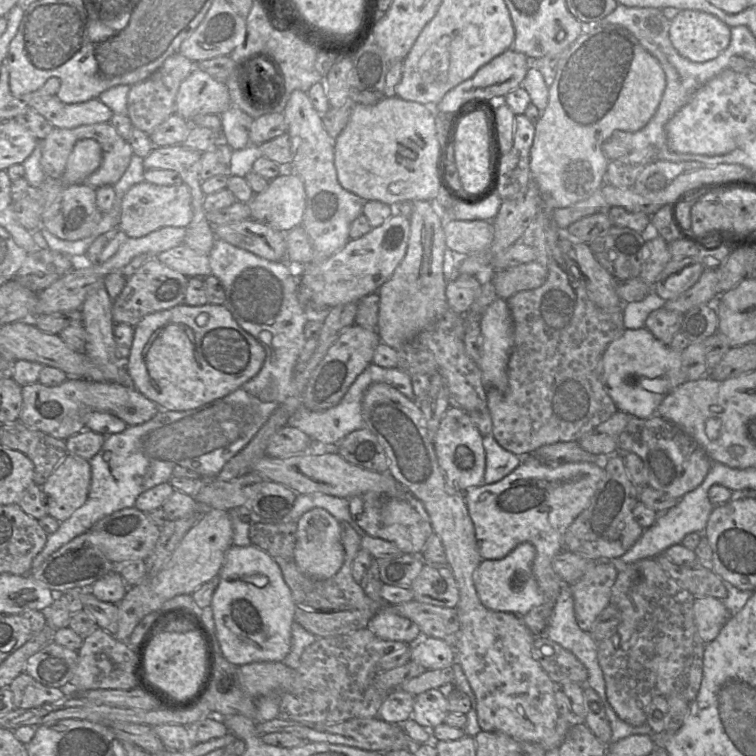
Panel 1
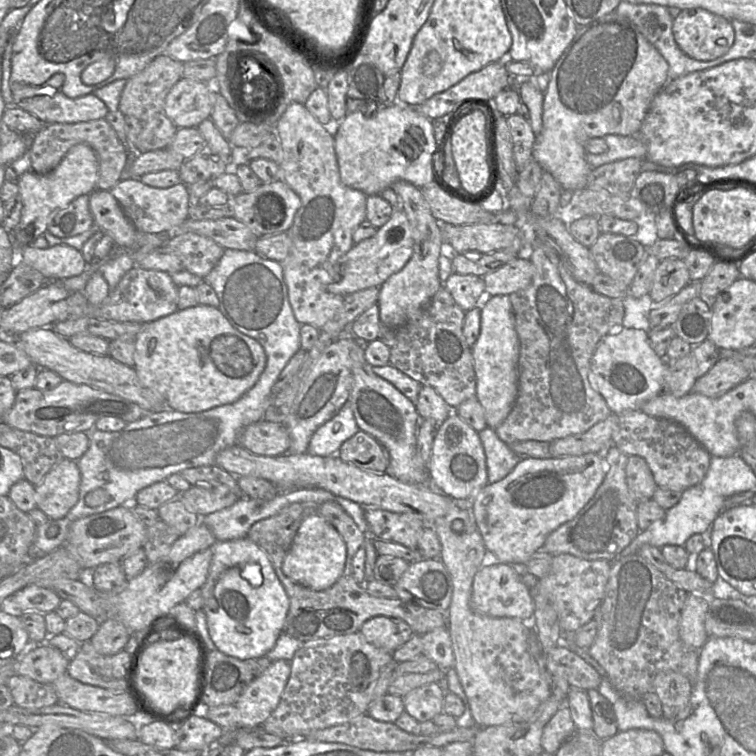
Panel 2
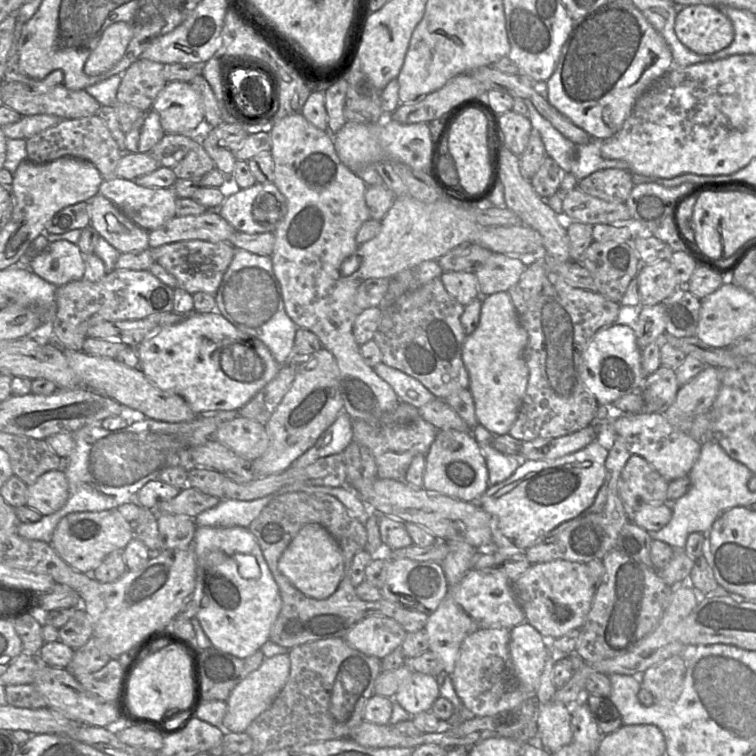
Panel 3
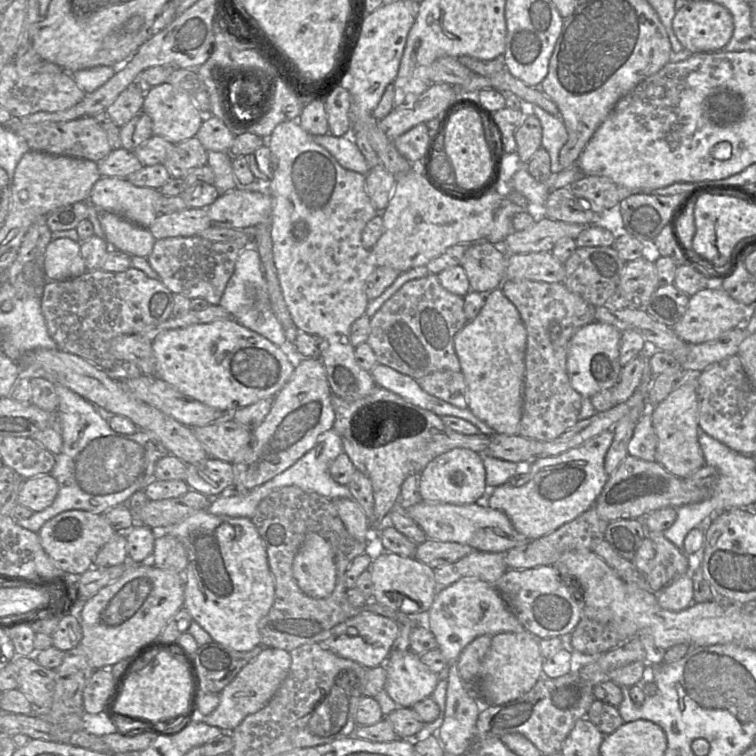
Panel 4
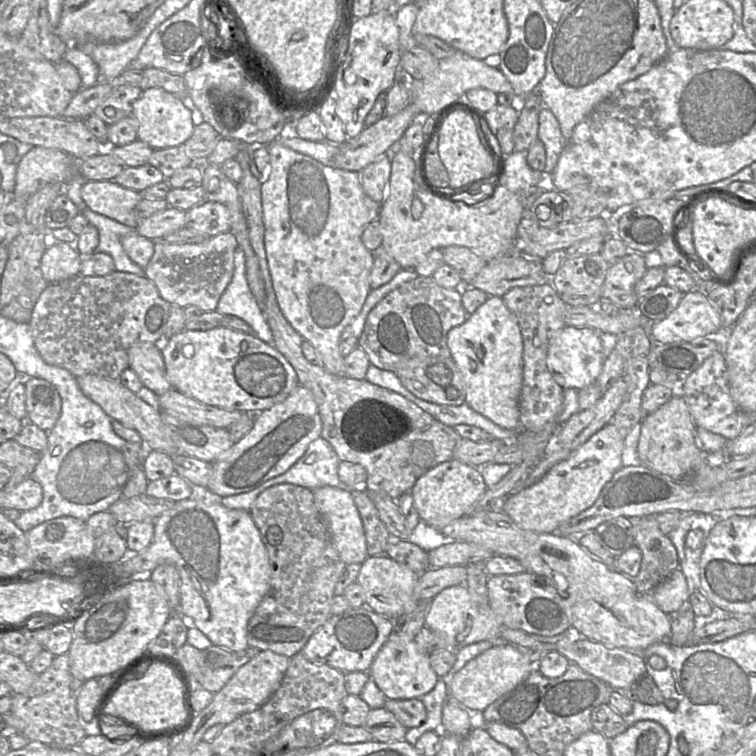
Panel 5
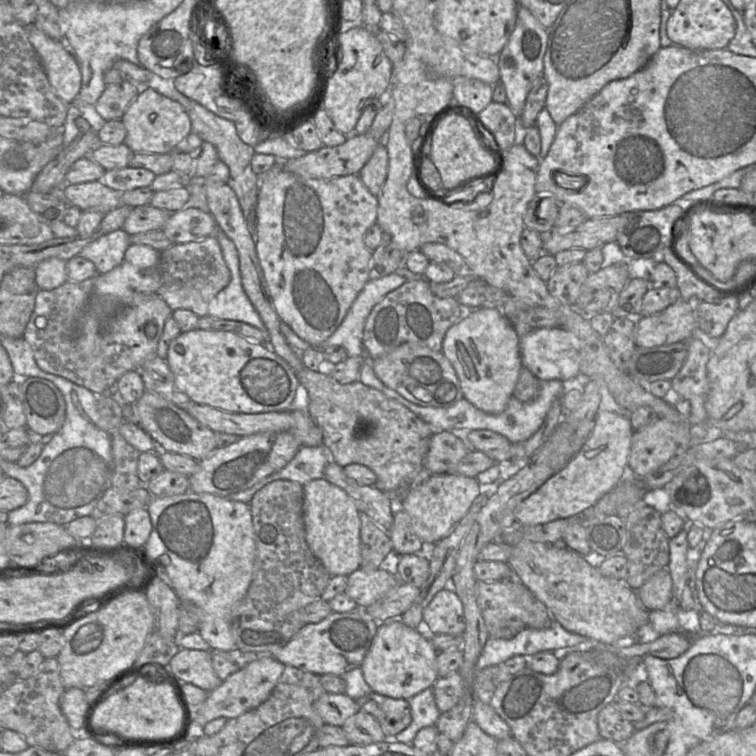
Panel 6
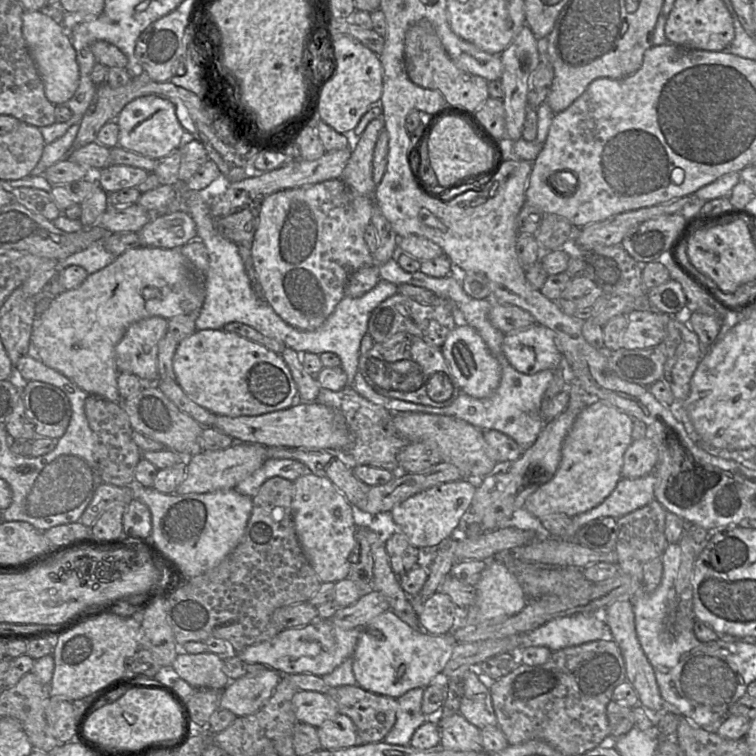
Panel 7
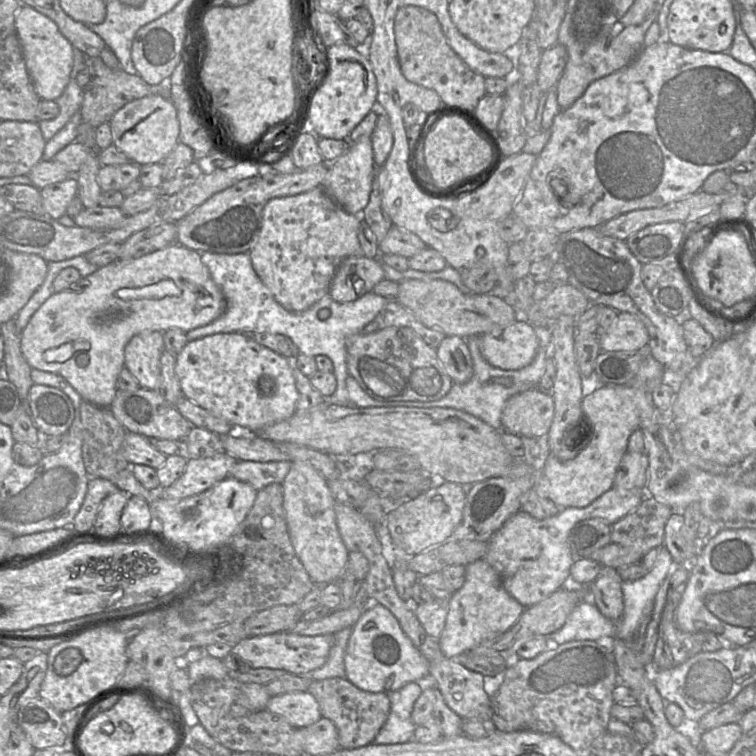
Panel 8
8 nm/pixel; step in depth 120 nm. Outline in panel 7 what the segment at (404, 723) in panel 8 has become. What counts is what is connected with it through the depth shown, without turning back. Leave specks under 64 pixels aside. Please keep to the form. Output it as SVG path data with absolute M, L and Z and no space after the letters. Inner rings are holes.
M414 688L397 698L395 724L382 741L392 745L410 745L416 729L427 720L434 718L427 717L421 711L424 691L423 688Z

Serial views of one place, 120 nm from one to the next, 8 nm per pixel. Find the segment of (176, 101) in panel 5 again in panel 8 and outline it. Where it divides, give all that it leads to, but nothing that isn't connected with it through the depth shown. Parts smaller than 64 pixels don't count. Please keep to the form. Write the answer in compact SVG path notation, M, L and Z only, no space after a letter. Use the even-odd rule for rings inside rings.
M151 94L132 100L119 109L108 123L113 144L139 166L160 163L179 142L179 122L173 103L161 95Z

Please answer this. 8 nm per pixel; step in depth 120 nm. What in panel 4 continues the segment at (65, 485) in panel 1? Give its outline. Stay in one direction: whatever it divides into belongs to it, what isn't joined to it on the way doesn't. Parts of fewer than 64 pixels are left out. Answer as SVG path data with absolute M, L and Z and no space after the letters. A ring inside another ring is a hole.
M50 474L26 479L22 483L17 503L33 512L41 512L52 505L58 490L58 483Z

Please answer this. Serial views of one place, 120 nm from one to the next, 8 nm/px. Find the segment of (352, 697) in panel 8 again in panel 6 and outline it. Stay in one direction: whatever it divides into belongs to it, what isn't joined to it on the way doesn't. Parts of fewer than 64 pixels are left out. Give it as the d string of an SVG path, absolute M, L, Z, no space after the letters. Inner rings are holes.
M372 692L356 702L360 710L371 714L378 721L386 738L393 738L412 721L410 705L406 699L394 699Z

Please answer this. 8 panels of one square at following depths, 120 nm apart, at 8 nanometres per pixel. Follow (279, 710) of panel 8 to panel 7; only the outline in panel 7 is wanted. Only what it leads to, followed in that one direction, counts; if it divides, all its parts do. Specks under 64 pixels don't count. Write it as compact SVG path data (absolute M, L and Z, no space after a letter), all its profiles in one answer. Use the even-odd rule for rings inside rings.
M298 691L292 701L298 722L316 728L339 714L336 702L324 693Z

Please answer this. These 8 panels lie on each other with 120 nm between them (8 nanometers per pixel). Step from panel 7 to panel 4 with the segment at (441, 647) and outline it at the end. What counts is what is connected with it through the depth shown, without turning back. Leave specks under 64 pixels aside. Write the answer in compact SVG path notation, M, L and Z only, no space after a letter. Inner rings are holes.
M410 650L389 655L383 665L387 674L384 691L399 707L412 708L415 703L430 697L439 682L437 674Z

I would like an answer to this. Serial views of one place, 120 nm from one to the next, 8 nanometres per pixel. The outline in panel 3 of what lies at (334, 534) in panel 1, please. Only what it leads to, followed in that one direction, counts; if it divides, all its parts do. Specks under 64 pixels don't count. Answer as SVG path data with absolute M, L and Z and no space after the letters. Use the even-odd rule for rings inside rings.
M317 523L304 525L278 562L279 571L290 583L305 595L314 599L326 599L338 588L343 577L344 558L335 538Z

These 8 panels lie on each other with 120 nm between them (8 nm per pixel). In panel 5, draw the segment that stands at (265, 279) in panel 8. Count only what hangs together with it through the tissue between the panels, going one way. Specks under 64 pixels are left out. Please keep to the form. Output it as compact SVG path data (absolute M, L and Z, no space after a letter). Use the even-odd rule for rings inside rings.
M279 141L266 146L270 155L270 172L261 184L264 247L279 308L294 330L320 354L321 365L332 374L343 375L340 337L360 313L371 291L374 254L365 247L361 237L367 225L378 219L381 204L365 194L359 172L324 165Z

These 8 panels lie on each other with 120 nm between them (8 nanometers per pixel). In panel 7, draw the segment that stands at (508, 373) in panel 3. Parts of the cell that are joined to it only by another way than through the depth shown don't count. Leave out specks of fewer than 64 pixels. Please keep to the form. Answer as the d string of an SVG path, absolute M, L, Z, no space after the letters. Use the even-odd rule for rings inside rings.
M468 324L456 326L441 346L441 352L461 392L475 398L486 398L499 386L501 378L500 364L472 326Z

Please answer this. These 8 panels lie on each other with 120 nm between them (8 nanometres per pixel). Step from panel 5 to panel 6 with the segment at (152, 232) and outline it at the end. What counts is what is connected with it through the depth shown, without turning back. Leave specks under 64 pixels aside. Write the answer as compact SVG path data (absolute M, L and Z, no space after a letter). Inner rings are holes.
M148 205L132 207L122 229L129 235L161 230L170 217L169 212Z

